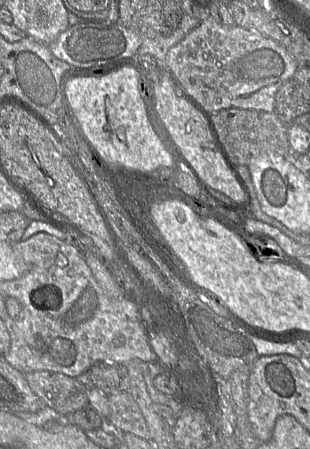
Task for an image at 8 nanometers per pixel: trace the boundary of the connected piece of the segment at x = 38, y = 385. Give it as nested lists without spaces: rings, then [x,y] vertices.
[[[47,370],[24,374],[32,391],[46,406],[68,415],[88,406],[88,389],[75,378]]]

